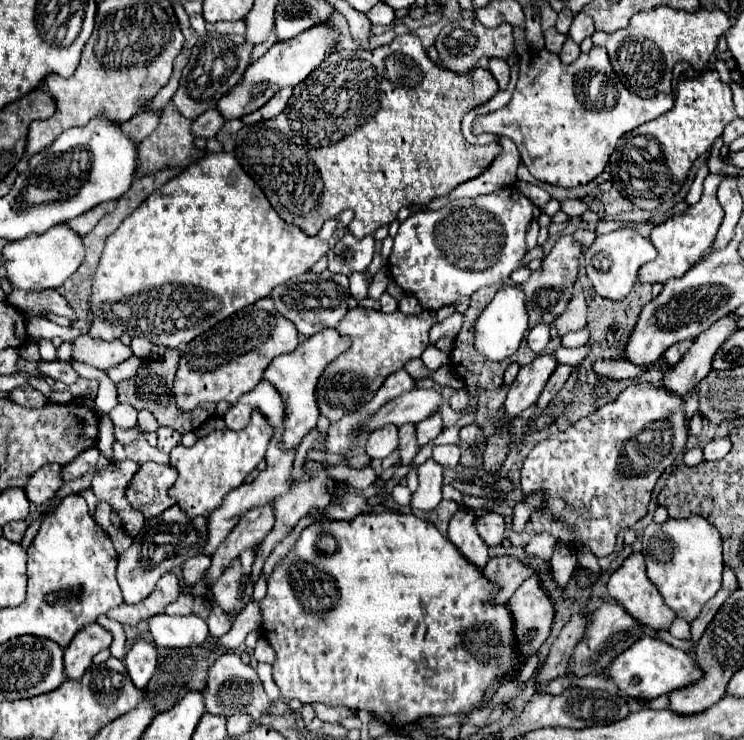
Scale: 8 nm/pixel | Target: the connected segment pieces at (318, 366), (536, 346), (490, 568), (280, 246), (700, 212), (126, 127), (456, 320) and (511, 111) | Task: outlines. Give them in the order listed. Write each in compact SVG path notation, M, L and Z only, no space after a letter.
M326 328L326 332L318 332L310 340L298 344L296 350L290 354L278 356L264 372L264 380L268 380L282 396L286 406L284 418L284 434L282 434L282 448L298 448L302 438L316 426L320 410L316 404L316 384L330 362L334 362L340 354L350 348L350 338L342 336L336 328Z
M538 324L538 326L532 328L530 334L528 334L528 346L530 346L536 354L540 354L540 352L546 348L548 340L550 340L550 326L548 326L548 324Z
M496 556L490 558L486 568L486 576L490 580L496 580L500 584L500 594L496 596L498 602L508 602L508 598L514 594L514 590L528 580L536 570L524 562L520 562L514 556Z
M220 152L220 154L208 154L208 156L204 156L200 162L196 162L196 164L190 164L186 170L182 170L180 174L176 174L172 180L168 180L162 188L158 188L158 192L152 192L144 202L142 202L142 206L140 208L136 208L120 226L118 226L118 230L114 232L114 234L110 234L108 238L106 238L106 246L104 246L104 252L102 252L102 258L100 258L100 264L98 264L98 268L96 268L96 274L94 274L94 284L92 284L92 292L90 292L90 298L88 298L88 310L90 310L90 314L92 314L92 324L90 324L90 330L88 330L88 334L92 336L92 338L96 338L96 340L116 340L116 338L120 338L124 332L128 332L130 334L130 338L134 338L136 336L136 332L138 332L138 336L144 336L144 338L148 338L152 344L156 344L156 346L166 346L166 348L182 348L184 344L188 344L190 340L194 340L194 336L198 336L198 334L202 334L202 332L206 332L208 328L212 328L214 324L218 324L220 320L224 320L224 318L228 318L228 316L232 316L234 312L238 312L238 310L242 310L244 306L250 306L250 304L254 304L256 300L260 300L260 298L266 298L266 296L270 296L270 292L272 292L272 288L274 286L278 286L278 284L284 284L284 282L288 282L290 278L294 278L294 276L300 276L300 274L304 274L304 272L308 272L326 252L328 252L328 240L330 240L330 236L332 236L332 232L336 230L336 220L326 220L324 222L323 227L319 231L316 236L306 236L302 230L298 230L298 228L294 228L294 226L290 226L290 224L286 224L274 210L272 210L272 206L270 206L270 202L266 200L266 196L264 196L264 200L262 200L262 190L254 184L254 180L250 180L250 176L246 176L246 172L242 172L242 166L238 164L238 160L234 160L234 156L232 154L226 154L226 152Z
M725 173L708 174L704 180L704 192L702 192L700 202L694 206L688 206L686 212L676 214L674 218L666 220L664 224L660 224L652 230L650 242L656 246L658 256L656 256L656 260L652 260L640 268L638 280L642 284L656 284L656 282L664 284L670 278L678 278L678 276L686 274L698 260L702 260L702 256L706 252L712 250L712 244L716 240L716 232L722 224L722 208L716 200L716 188L726 176L728 174Z
M142 110L140 114L136 114L134 118L126 120L122 124L122 130L132 136L136 142L142 142L144 138L148 138L160 124L162 118L162 110Z
M454 312L450 318L446 318L444 322L438 322L432 330L430 330L430 344L434 344L438 338L442 336L456 336L458 330L462 326L462 314Z
M594 46L588 54L580 54L578 60L570 66L562 64L560 58L552 52L528 52L524 58L520 58L520 74L512 100L496 112L476 116L472 132L490 132L514 140L522 156L522 162L536 180L572 188L594 180L606 168L616 140L632 128L665 114L672 109L675 99L675 95L658 94L644 100L630 94L630 90L626 90L626 86L622 86L622 82L614 74L606 50L598 46Z

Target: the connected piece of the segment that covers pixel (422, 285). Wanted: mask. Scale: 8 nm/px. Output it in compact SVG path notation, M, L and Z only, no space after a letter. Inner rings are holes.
M514 186L502 188L500 192L462 198L446 208L432 212L414 212L402 224L394 238L394 250L388 258L388 268L394 282L408 294L416 296L422 304L422 310L440 310L442 306L454 304L460 296L472 296L484 286L506 282L510 274L524 266L524 256L528 254L526 246L526 228L532 220L532 204L522 196Z

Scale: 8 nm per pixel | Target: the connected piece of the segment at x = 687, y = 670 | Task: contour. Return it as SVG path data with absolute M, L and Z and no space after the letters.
M642 636L638 642L634 642L626 652L620 652L604 670L602 674L612 680L622 692L626 692L632 698L638 700L652 700L662 694L670 694L672 690L678 690L686 684L692 684L702 676L700 668L696 666L694 658L688 656L684 650L678 650L656 636Z

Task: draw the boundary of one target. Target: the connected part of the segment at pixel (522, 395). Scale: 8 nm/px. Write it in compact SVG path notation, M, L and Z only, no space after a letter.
M548 352L548 354L536 356L536 360L532 364L526 364L520 368L520 372L518 372L516 380L510 384L508 396L504 400L506 418L520 416L520 412L524 412L528 406L532 406L540 398L548 378L552 376L556 366L558 366L556 354Z

